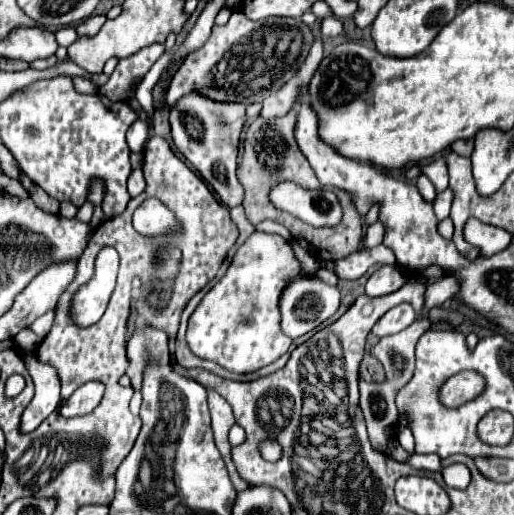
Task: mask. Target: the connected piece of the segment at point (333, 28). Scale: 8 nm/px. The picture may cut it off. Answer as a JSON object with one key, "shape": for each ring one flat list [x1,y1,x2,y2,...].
{"shape":[[326,17,322,23,322,35,324,37,336,37,342,33,342,23,338,17]]}

